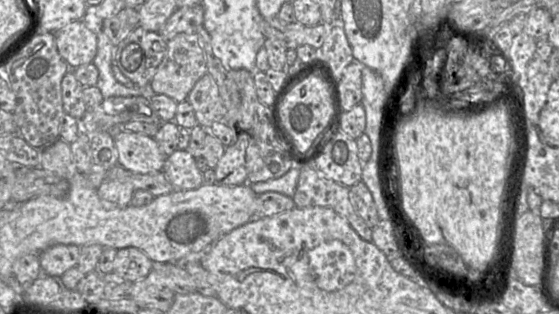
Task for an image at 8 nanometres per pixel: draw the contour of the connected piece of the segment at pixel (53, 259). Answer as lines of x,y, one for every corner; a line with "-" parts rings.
56,244
39,254
42,273
61,277
67,270
77,265
80,247

